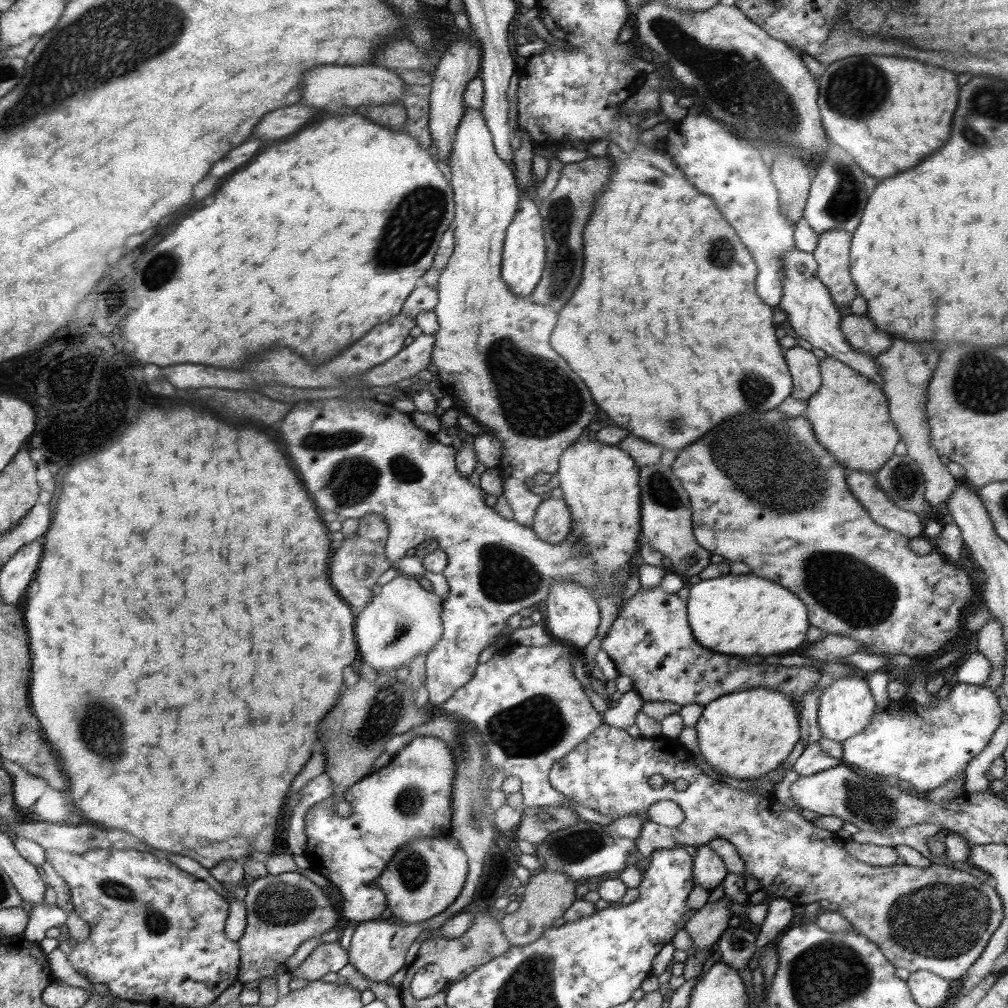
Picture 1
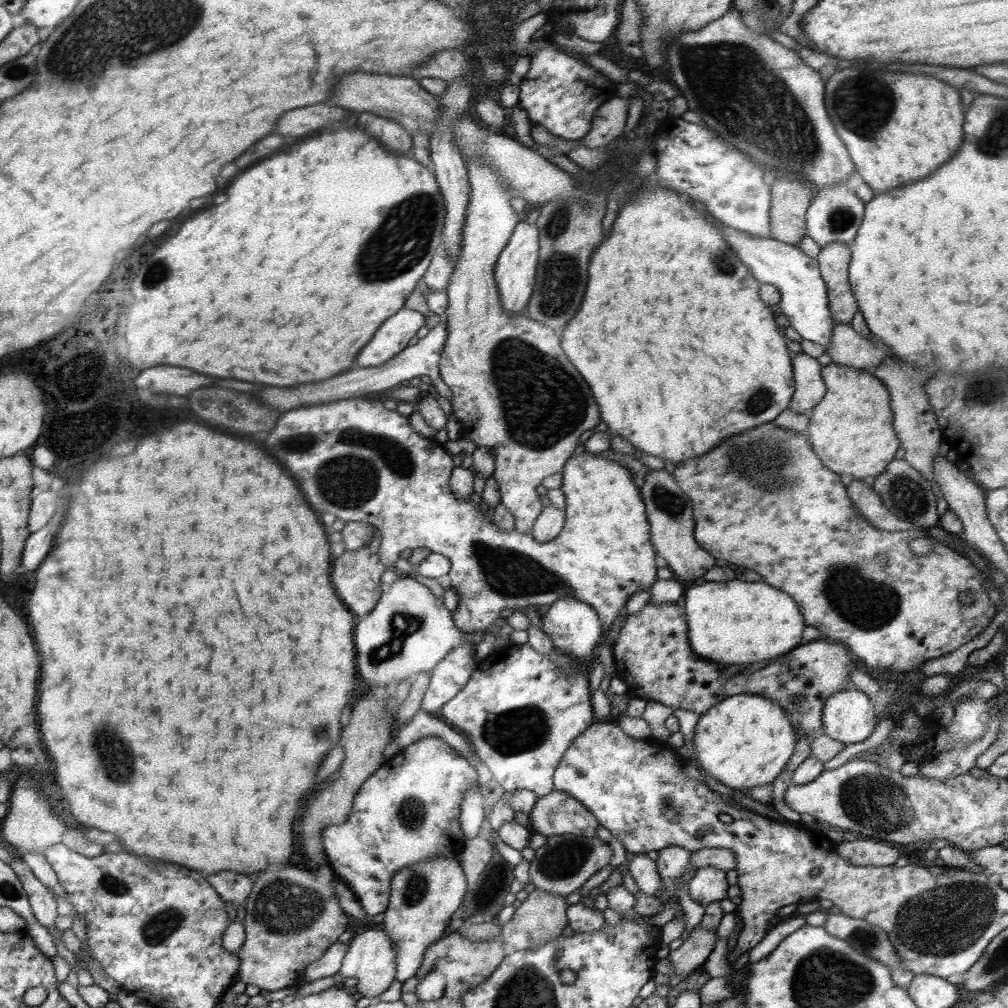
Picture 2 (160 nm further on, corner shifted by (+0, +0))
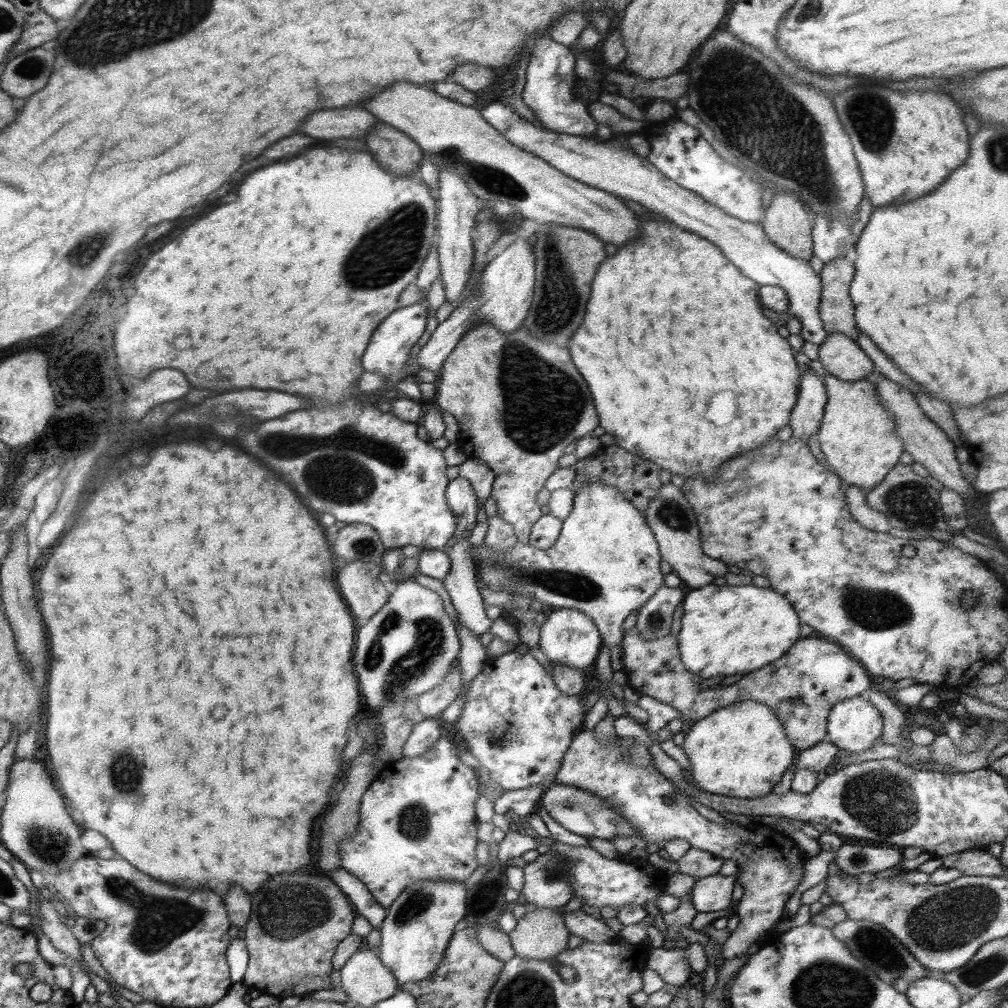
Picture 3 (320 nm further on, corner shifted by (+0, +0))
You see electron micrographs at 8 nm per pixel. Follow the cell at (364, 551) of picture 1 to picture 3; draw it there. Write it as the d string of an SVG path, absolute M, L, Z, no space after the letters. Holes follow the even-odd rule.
M352 561L338 572L338 586L346 600L354 624L362 626L388 602L390 594L378 575L385 572L383 564Z

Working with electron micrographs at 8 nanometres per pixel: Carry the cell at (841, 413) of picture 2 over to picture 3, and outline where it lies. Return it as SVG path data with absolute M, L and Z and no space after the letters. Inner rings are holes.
M825 373L822 381L827 390L827 401L817 432L820 450L826 456L826 464L847 485L856 486L866 492L872 490L898 464L900 455L905 451L903 442L895 433L895 422L887 408L881 404L873 382L860 380L840 380Z

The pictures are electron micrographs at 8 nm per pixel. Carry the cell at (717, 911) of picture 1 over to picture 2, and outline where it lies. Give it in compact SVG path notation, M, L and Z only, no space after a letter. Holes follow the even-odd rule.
M700 924L694 927L690 937L667 956L674 973L674 976L670 977L669 987L680 984L693 970L701 968L701 964L706 962L717 940L716 931L704 929Z

